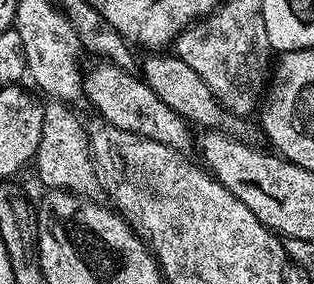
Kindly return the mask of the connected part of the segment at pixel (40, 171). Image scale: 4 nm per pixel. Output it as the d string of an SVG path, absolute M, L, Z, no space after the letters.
M50 100L43 111L42 134L35 158L37 177L50 190L64 189L67 193L93 195L98 192L97 176L93 174L93 155L89 151L89 133L72 113L66 102Z

